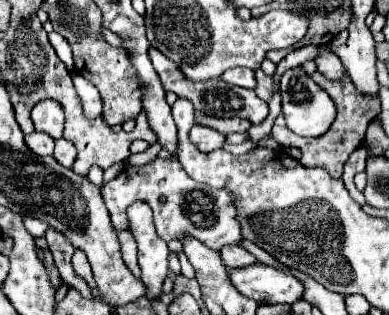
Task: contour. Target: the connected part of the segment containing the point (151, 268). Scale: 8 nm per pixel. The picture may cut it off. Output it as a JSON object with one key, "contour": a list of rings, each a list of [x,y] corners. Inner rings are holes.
{"contour":[[[133,202],[127,208],[129,232],[137,240],[139,266],[143,270],[143,282],[149,286],[151,296],[161,294],[161,284],[169,272],[169,248],[155,232],[153,212],[145,202]]]}

